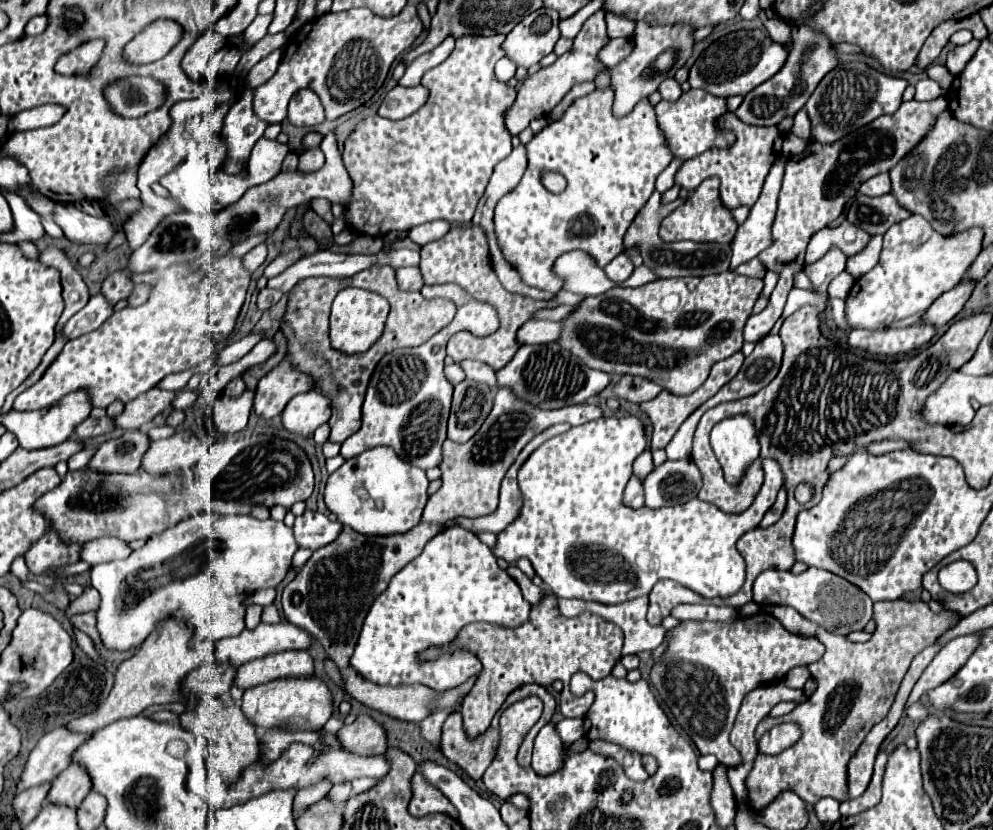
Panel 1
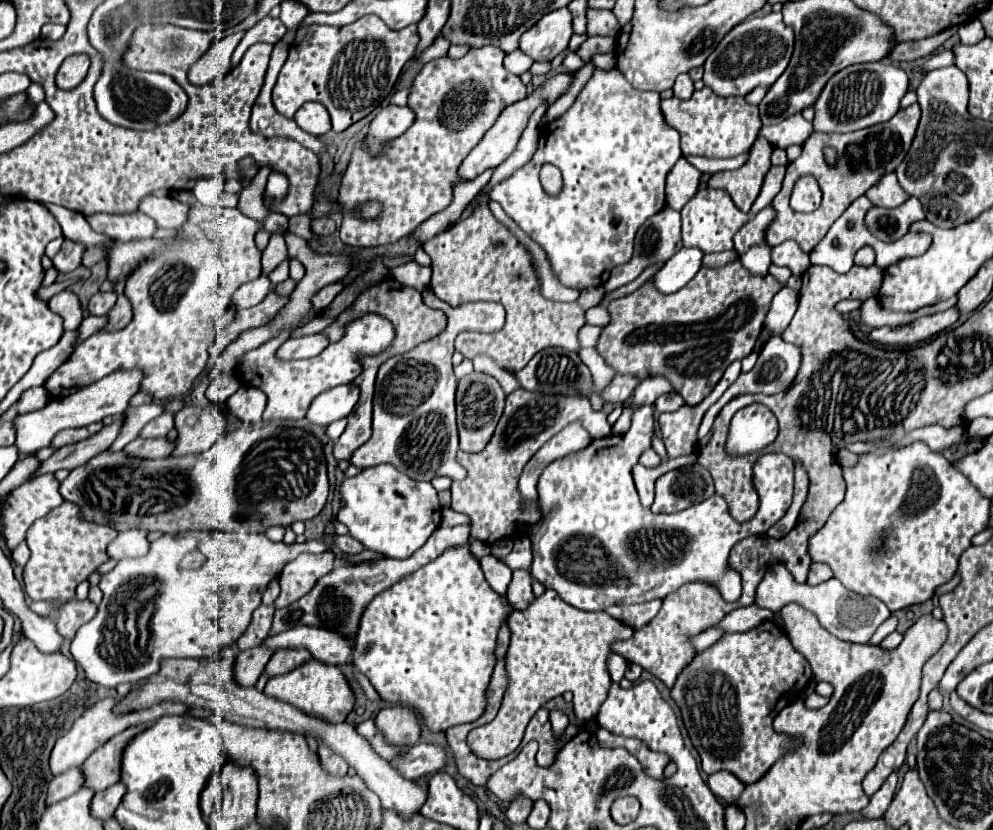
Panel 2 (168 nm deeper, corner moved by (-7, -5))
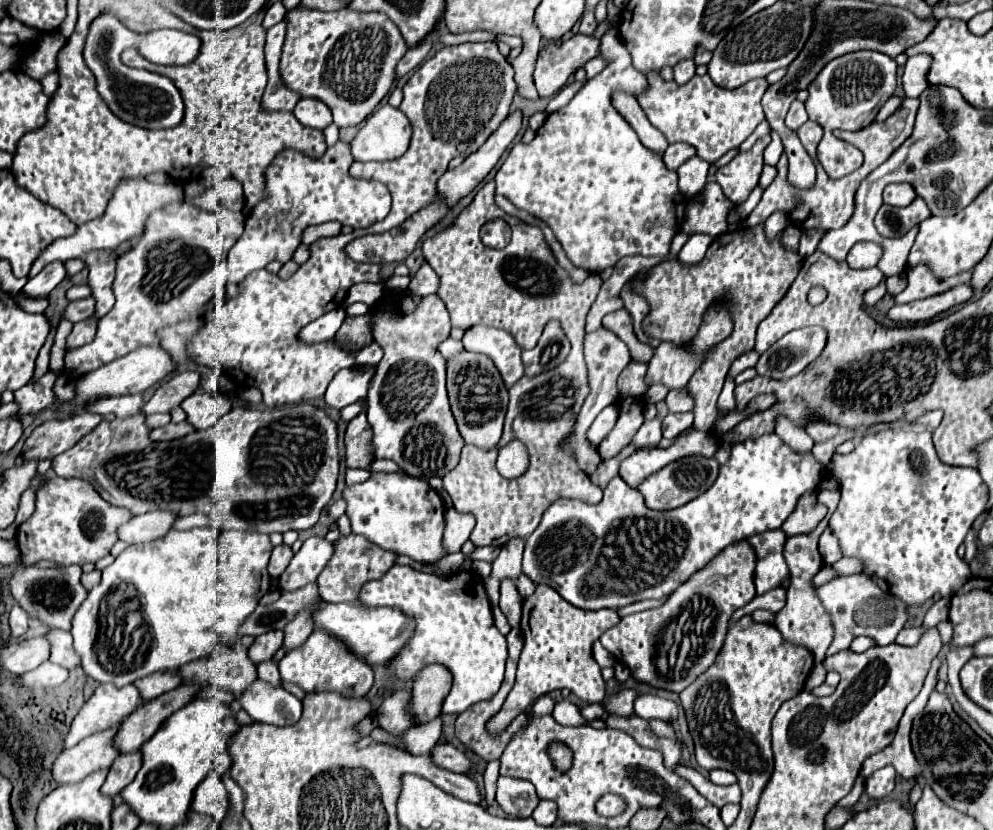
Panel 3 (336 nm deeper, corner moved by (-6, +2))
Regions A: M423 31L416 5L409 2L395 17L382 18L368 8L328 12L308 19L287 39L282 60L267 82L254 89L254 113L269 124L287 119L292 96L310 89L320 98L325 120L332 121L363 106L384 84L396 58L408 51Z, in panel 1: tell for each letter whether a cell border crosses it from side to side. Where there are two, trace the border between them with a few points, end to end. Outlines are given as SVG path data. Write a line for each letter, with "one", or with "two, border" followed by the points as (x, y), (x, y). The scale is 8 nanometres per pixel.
A: one

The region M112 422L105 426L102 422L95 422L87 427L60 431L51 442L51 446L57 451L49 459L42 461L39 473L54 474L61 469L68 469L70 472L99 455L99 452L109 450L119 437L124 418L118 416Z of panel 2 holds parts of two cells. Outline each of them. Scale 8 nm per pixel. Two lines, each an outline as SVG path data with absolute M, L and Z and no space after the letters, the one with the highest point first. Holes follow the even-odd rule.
M118 416L112 422L110 425L102 426L101 430L91 435L90 438L56 449L54 455L42 461L39 473L54 474L61 469L68 469L70 472L99 455L99 452L109 450L111 444L119 437L124 418Z
M95 422L92 425L87 425L87 427L71 428L60 431L60 433L52 440L51 446L59 449L60 447L65 447L72 443L78 443L79 441L90 438L94 433L99 432L102 426L102 422Z

